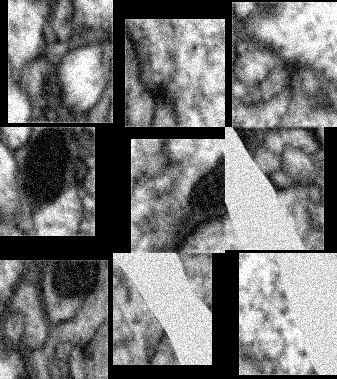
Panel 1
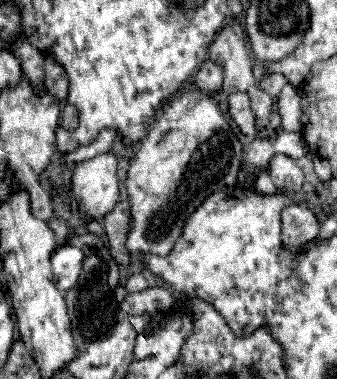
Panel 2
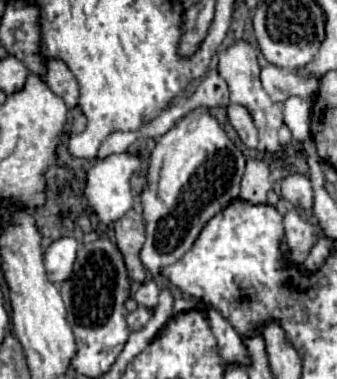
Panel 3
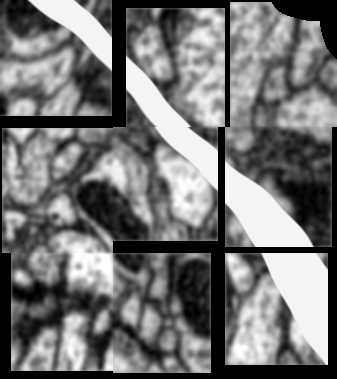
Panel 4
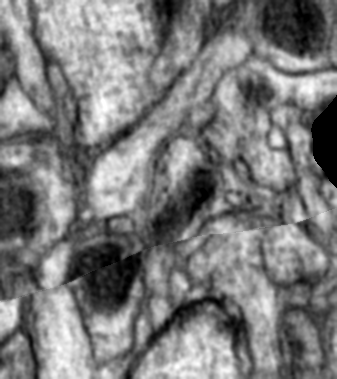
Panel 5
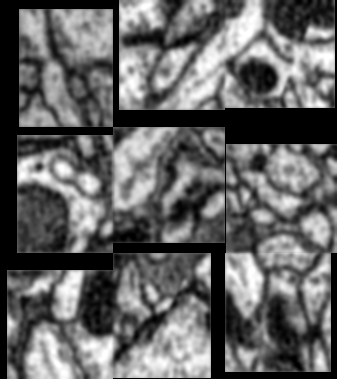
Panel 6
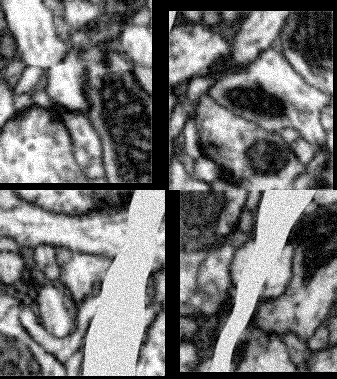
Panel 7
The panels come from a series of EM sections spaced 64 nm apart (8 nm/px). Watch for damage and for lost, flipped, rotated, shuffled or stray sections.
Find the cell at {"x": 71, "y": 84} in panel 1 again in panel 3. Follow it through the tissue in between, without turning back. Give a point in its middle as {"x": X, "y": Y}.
{"x": 107, "y": 190}

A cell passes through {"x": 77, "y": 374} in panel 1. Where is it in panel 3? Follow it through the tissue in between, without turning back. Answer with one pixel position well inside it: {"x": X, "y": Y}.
{"x": 298, "y": 111}

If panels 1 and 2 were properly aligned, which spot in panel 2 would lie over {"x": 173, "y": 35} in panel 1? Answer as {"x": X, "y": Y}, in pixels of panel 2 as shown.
{"x": 57, "y": 0}

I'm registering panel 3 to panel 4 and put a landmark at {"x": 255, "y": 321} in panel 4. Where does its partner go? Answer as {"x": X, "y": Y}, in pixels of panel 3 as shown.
{"x": 46, "y": 312}

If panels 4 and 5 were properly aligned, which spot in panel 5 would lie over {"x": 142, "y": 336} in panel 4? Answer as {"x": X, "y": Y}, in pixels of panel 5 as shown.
{"x": 167, "y": 317}

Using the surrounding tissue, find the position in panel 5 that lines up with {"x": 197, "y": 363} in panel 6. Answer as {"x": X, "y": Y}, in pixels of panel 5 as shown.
{"x": 215, "y": 371}

